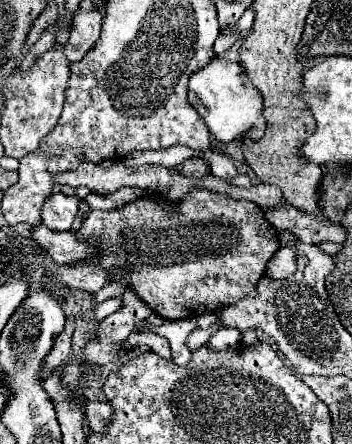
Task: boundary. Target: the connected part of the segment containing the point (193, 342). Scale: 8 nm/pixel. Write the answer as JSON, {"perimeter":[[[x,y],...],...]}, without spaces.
{"perimeter":[[[217,320],[213,326],[209,326],[209,328],[195,328],[191,334],[189,334],[189,338],[187,338],[187,346],[191,348],[191,350],[197,350],[199,346],[203,346],[207,340],[209,340],[209,336],[213,336],[213,332],[217,332],[219,328],[221,328],[223,324]]]}

